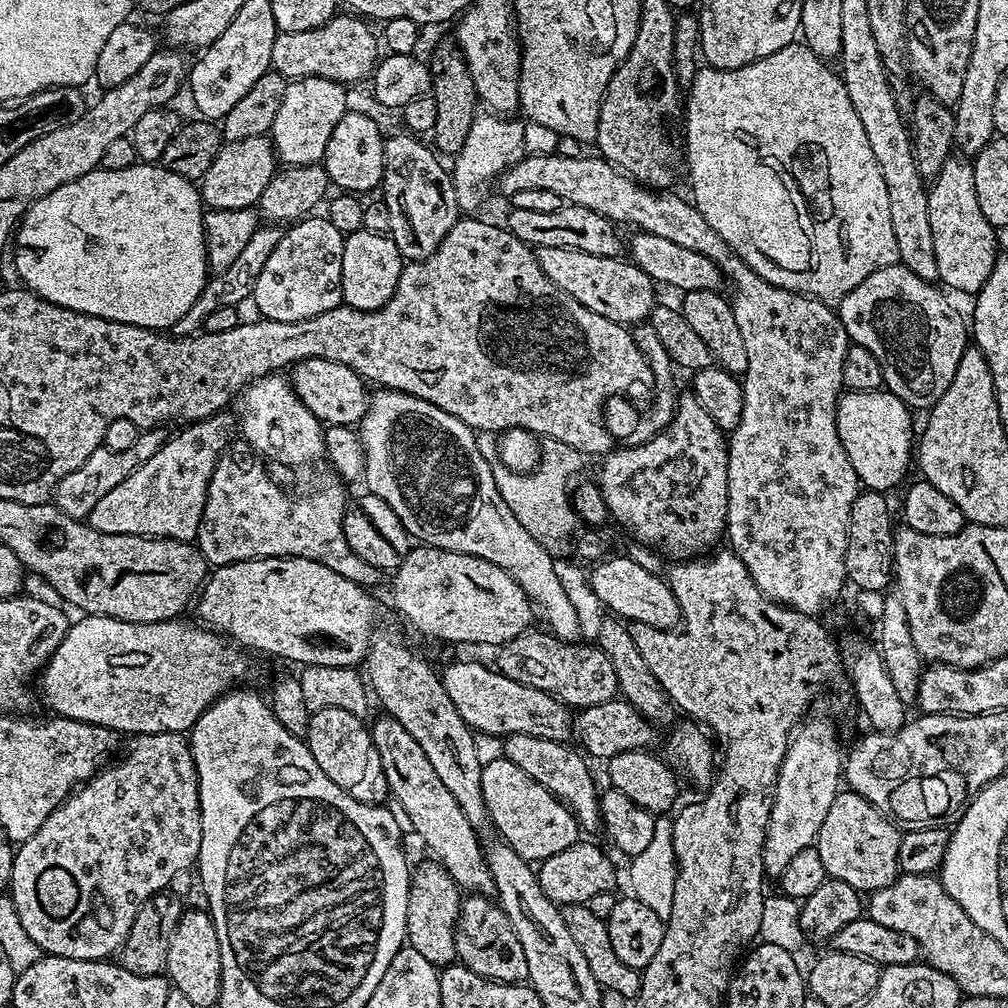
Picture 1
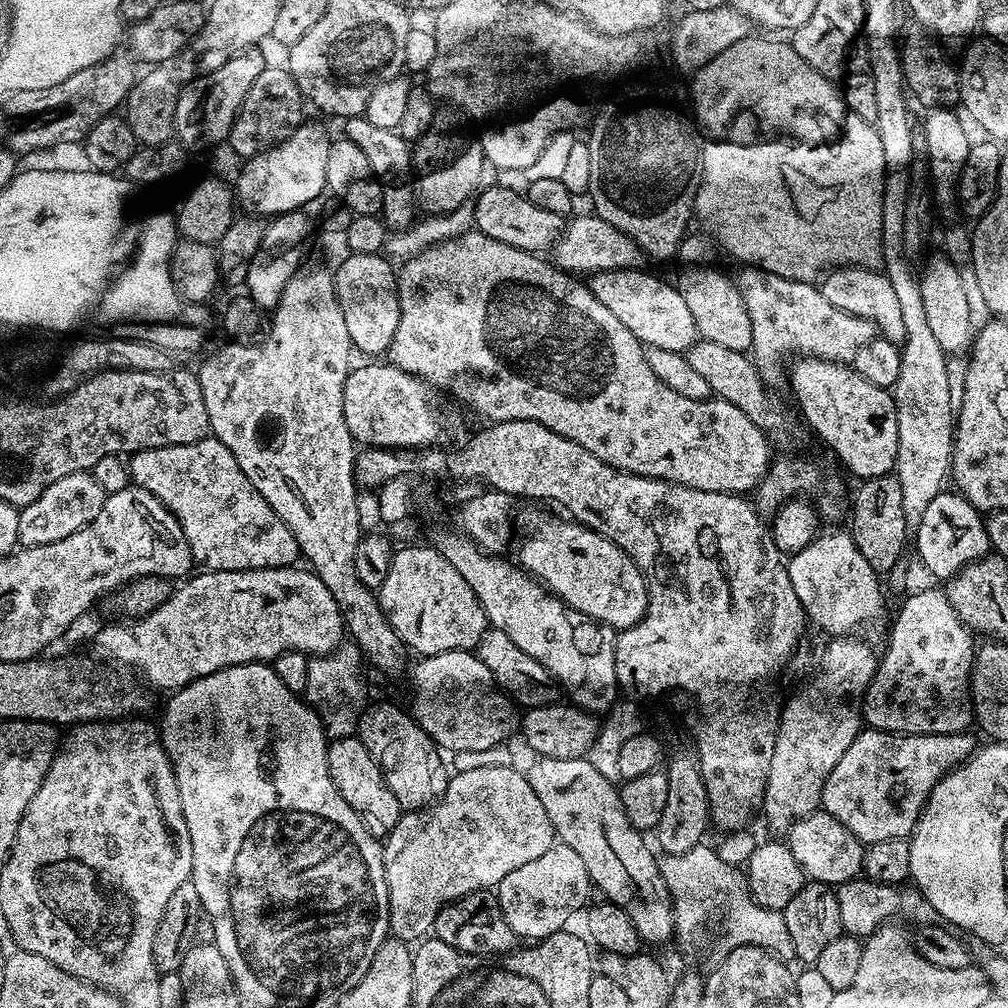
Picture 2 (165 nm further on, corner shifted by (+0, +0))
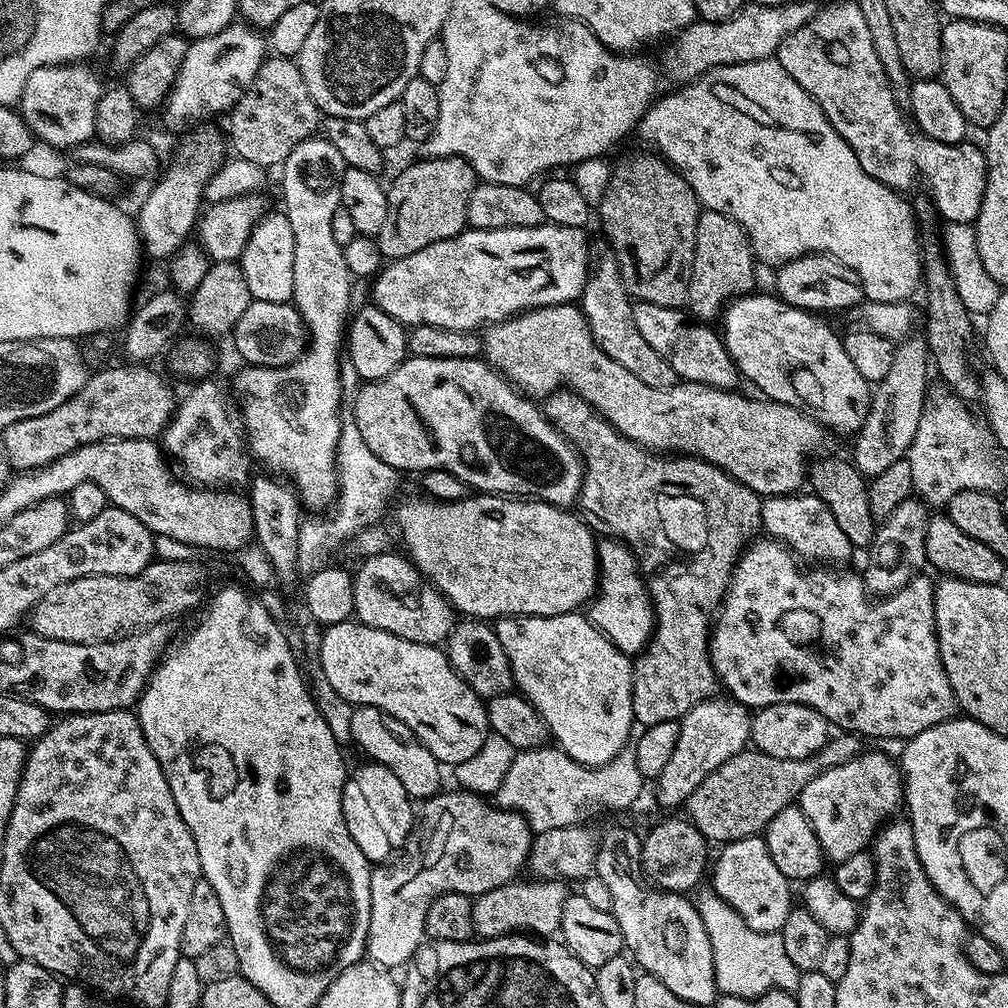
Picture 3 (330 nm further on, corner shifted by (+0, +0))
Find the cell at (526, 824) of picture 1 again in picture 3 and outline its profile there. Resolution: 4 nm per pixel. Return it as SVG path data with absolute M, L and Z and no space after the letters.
M455 790L456 792L441 791L439 794L429 796L427 800L423 801L421 810L415 817L412 832L406 838L403 848L399 849L391 858L377 863L372 869L372 877L370 878L370 930L368 931L368 946L366 949L366 956L373 964L378 964L382 968L389 970L396 970L399 964L404 964L413 959L416 951L420 949L420 945L425 943L426 933L424 927L426 926L426 910L430 910L430 902L434 902L434 898L438 898L442 894L450 894L457 892L458 894L466 894L470 897L478 897L483 892L494 890L495 887L502 887L504 884L511 884L521 874L521 870L525 867L528 861L528 852L531 850L532 839L534 837L531 826L524 820L523 816L518 812L513 812L510 809L501 808L495 803L489 802L485 797L476 796L473 792L466 792L463 790Z

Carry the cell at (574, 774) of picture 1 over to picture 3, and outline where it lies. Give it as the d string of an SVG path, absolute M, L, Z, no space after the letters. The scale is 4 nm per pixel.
M612 828L605 836L602 836L596 850L594 875L602 878L602 883L610 890L613 898L611 914L622 930L624 947L630 953L631 959L647 975L658 978L658 982L662 982L662 986L666 986L666 990L678 994L678 998L682 998L694 1006L715 1005L718 993L716 979L714 979L714 958L710 950L710 938L706 938L706 926L702 926L702 918L698 914L695 903L687 895L666 892L645 883L642 879L642 869L638 863L641 843L639 835L636 837L634 833L627 832L624 828Z

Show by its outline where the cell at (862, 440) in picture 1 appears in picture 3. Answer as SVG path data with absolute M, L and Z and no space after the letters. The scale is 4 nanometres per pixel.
M775 294L756 295L735 297L722 312L722 339L741 377L760 391L757 393L807 412L825 429L859 432L866 422L872 388L850 362L838 332L836 336L827 319L815 312L787 304Z

